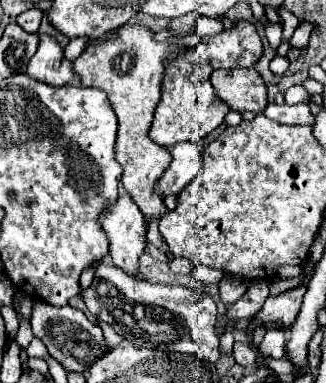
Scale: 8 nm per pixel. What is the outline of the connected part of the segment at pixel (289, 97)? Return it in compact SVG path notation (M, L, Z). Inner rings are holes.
M294 85L285 94L285 103L289 105L298 103L309 103L310 94L302 85Z

